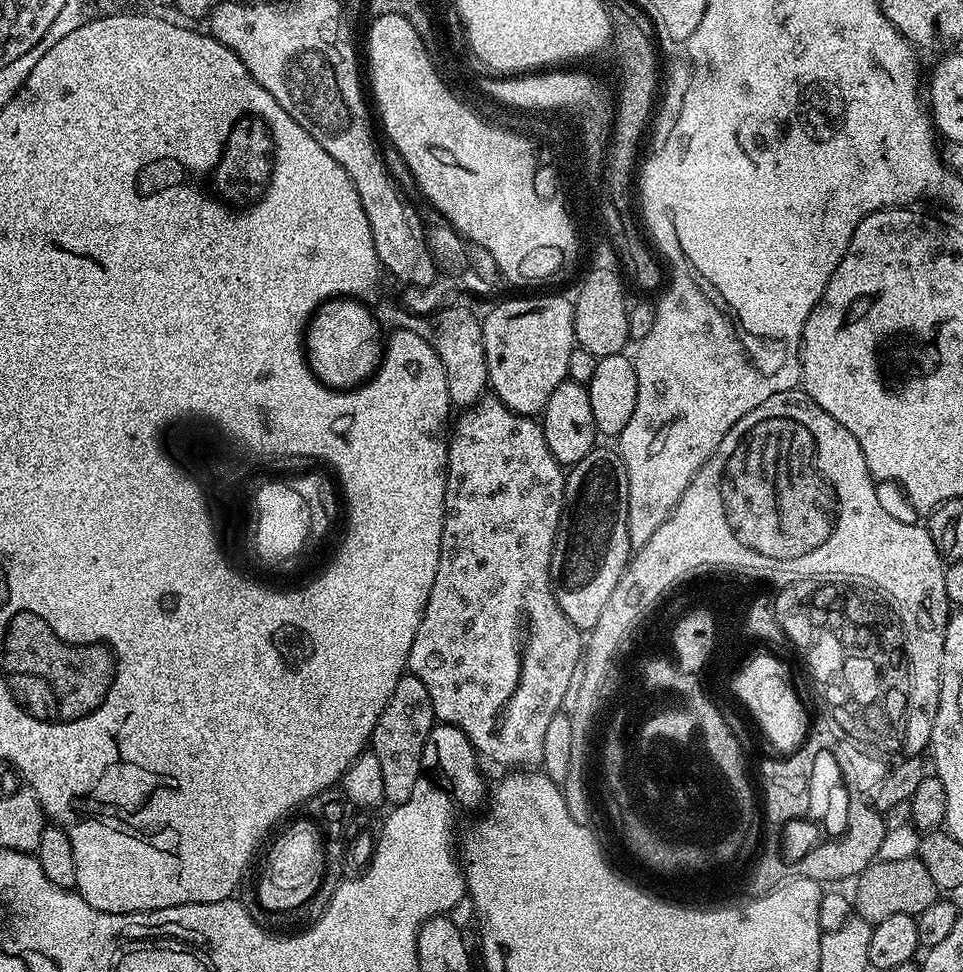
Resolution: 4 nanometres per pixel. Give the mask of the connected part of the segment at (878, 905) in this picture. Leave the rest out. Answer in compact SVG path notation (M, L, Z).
M907 856L901 860L877 859L868 868L855 877L856 896L854 912L859 919L873 925L882 922L882 918L891 918L893 914L919 916L926 906L934 906L938 898L938 889L930 870L916 856Z

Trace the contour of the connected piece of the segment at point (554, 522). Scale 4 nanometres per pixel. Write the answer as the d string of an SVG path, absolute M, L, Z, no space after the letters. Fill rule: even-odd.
M485 395L477 404L461 411L459 415L460 421L457 422L456 428L454 424L448 441L448 477L444 495L444 525L438 574L434 574L434 586L430 586L430 598L426 602L422 622L418 622L418 634L414 634L414 646L410 646L407 671L418 677L422 686L426 686L426 694L430 694L430 702L434 706L437 721L462 730L481 757L489 756L494 763L501 764L504 770L532 770L543 761L542 742L550 726L550 718L554 718L554 714L565 707L582 664L581 629L575 628L570 618L562 614L552 593L550 578L550 558L556 545L560 519L564 513L566 472L556 461L554 454L550 454L550 446L546 446L541 421L510 410L501 400L496 399L495 395Z

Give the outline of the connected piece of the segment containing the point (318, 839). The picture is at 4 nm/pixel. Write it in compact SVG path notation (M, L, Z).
M308 818L292 823L272 844L264 862L256 896L270 912L286 912L306 903L318 890L326 868L326 845L319 825Z

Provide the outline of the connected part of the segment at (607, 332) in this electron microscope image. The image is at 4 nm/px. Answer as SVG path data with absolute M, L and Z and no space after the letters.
M593 267L580 293L574 296L574 334L579 347L590 350L597 358L618 356L630 344L628 334L628 312L630 300L624 297L624 284L617 273Z

